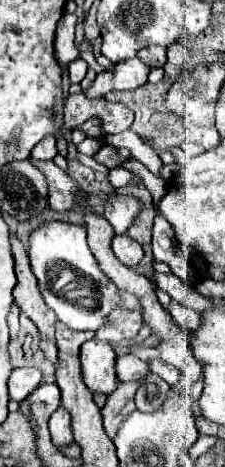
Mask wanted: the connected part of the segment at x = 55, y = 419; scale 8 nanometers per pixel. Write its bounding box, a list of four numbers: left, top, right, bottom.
[49,408,73,450]

